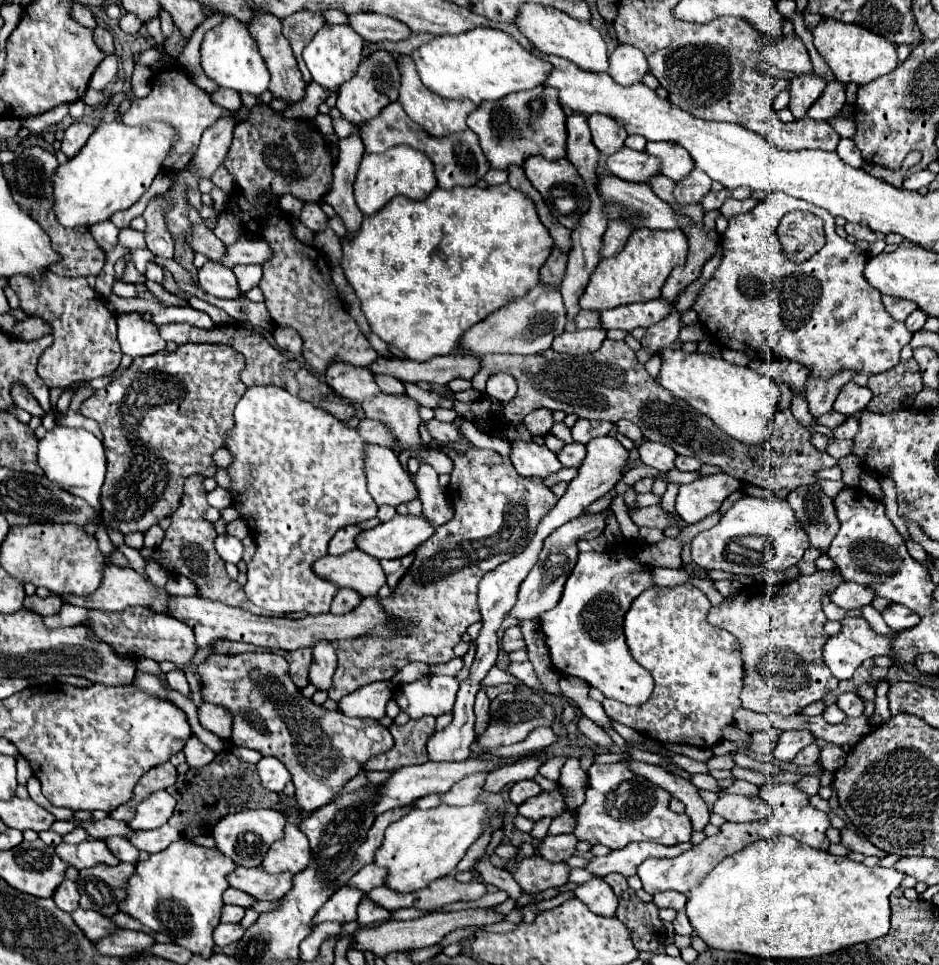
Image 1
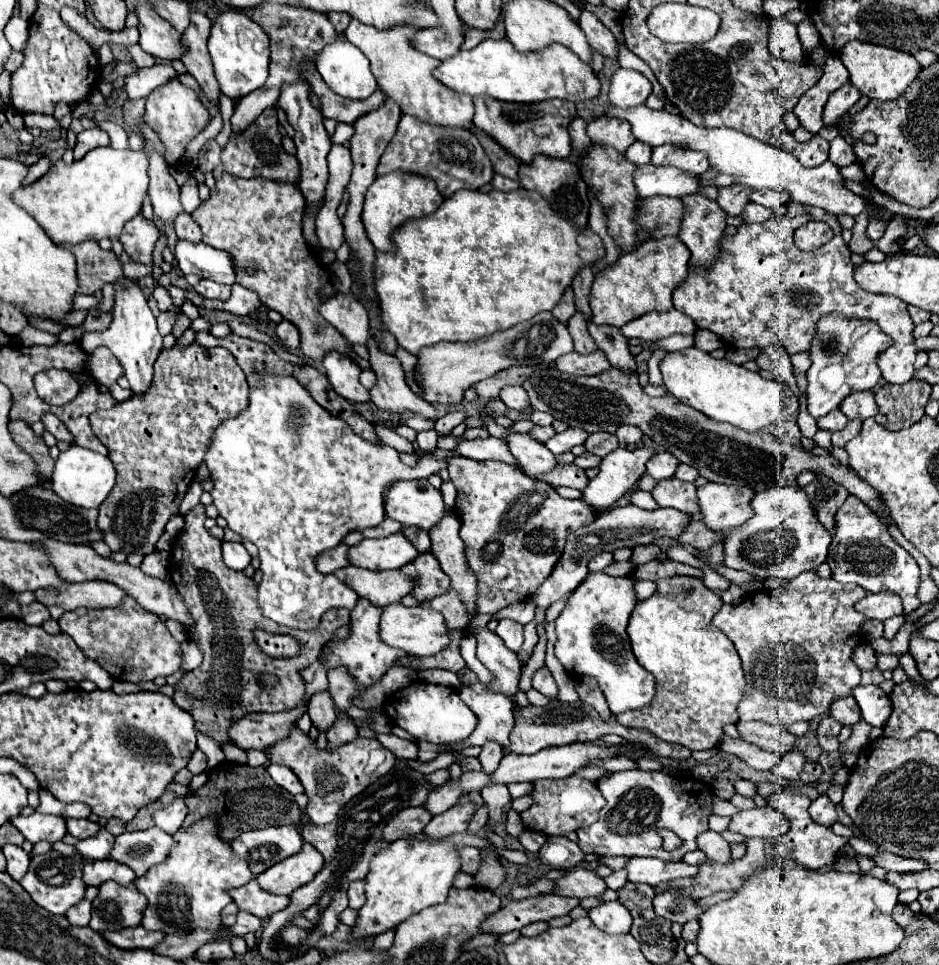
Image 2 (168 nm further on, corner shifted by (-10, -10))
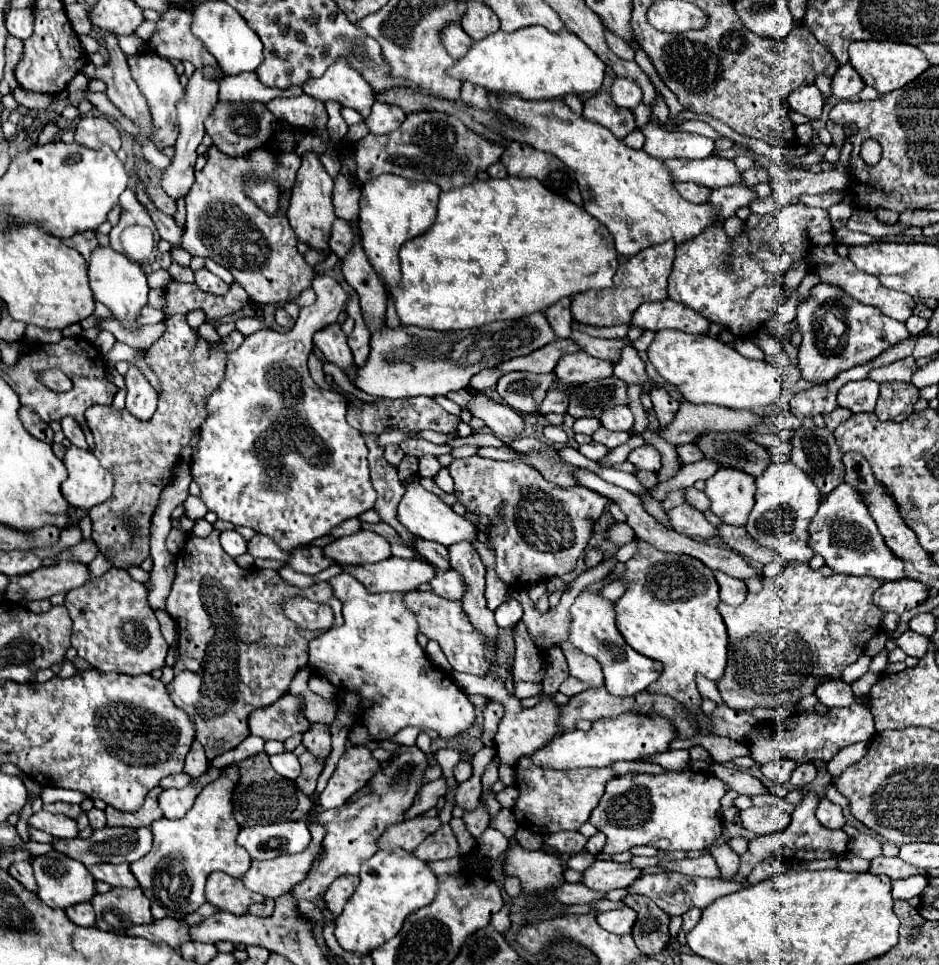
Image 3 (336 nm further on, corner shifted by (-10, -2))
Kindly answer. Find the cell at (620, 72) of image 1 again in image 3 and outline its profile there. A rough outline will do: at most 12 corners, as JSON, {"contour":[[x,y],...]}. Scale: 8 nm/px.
{"contour":[[616,78],[612,100],[622,108],[636,108],[642,90],[636,82]]}

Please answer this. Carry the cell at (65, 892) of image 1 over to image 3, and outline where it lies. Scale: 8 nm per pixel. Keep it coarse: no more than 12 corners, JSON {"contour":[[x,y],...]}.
{"contour":[[90,902],[66,908],[74,924],[84,928],[94,924],[94,908]]}

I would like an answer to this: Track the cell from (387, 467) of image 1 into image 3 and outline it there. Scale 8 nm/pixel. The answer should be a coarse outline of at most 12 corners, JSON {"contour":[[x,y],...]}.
{"contour":[[418,482],[406,488],[398,518],[418,538],[446,548],[478,540],[458,516]]}

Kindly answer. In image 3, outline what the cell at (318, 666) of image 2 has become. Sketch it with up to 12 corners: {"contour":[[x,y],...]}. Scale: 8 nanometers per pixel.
{"contour":[[284,694],[250,714],[250,734],[284,742],[312,724]]}

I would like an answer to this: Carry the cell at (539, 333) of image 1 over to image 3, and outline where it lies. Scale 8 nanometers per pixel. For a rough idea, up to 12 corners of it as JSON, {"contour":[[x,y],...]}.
{"contour":[[542,312],[456,332],[384,324],[354,386],[438,396],[556,336]]}

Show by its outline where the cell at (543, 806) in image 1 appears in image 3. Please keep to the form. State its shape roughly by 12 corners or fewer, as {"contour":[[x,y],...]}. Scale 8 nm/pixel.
{"contour":[[514,766],[516,822],[536,834],[578,830],[612,768]]}

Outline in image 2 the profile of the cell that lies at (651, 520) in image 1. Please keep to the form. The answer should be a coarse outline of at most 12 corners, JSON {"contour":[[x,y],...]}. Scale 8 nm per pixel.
{"contour":[[688,522],[676,540],[696,550],[710,548],[724,534],[704,522]]}

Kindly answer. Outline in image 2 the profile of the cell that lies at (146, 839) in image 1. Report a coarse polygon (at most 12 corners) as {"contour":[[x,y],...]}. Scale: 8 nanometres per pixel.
{"contour":[[160,828],[116,836],[112,860],[136,878],[168,858],[174,838]]}

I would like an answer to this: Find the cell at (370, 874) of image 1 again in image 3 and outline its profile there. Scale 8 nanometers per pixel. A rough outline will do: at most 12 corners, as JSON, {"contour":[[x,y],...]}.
{"contour":[[340,876],[324,900],[334,918],[354,894],[358,876]]}

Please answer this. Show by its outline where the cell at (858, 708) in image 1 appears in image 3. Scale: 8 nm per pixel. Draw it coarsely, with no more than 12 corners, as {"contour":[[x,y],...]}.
{"contour":[[828,680],[814,690],[828,706],[850,706],[856,698],[850,684]]}

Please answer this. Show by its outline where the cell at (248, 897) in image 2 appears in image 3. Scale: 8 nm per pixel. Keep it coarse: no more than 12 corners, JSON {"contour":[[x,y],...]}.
{"contour":[[212,872],[206,900],[222,912],[242,916],[264,896],[240,878]]}

